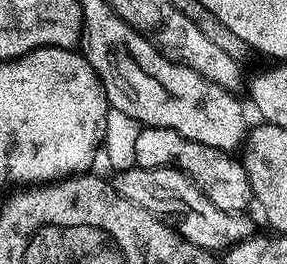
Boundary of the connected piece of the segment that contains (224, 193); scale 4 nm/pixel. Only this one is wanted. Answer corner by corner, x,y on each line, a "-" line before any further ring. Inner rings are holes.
147,126
140,132
136,140
136,163
144,168
157,166
173,166
187,174
193,182
220,208
228,214
241,214
249,211
254,193
241,161
227,151
208,148
208,144
200,144
196,140
188,140
180,136
180,132
172,132
168,128

